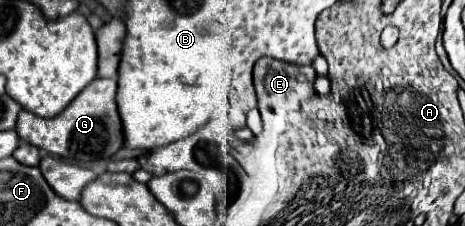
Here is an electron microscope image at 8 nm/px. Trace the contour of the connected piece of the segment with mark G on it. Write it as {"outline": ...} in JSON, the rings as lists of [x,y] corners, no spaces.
{"outline":[[[98,77],[90,85],[86,85],[86,89],[68,105],[68,109],[54,119],[42,119],[22,109],[16,133],[30,145],[66,159],[94,161],[112,157],[122,147],[122,123],[116,111],[116,89],[118,83],[114,79]]]}

